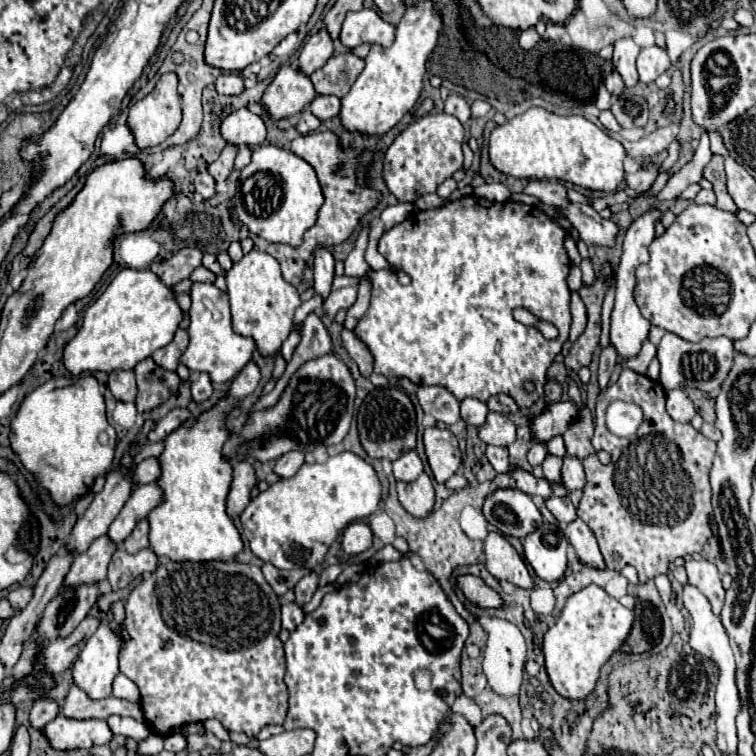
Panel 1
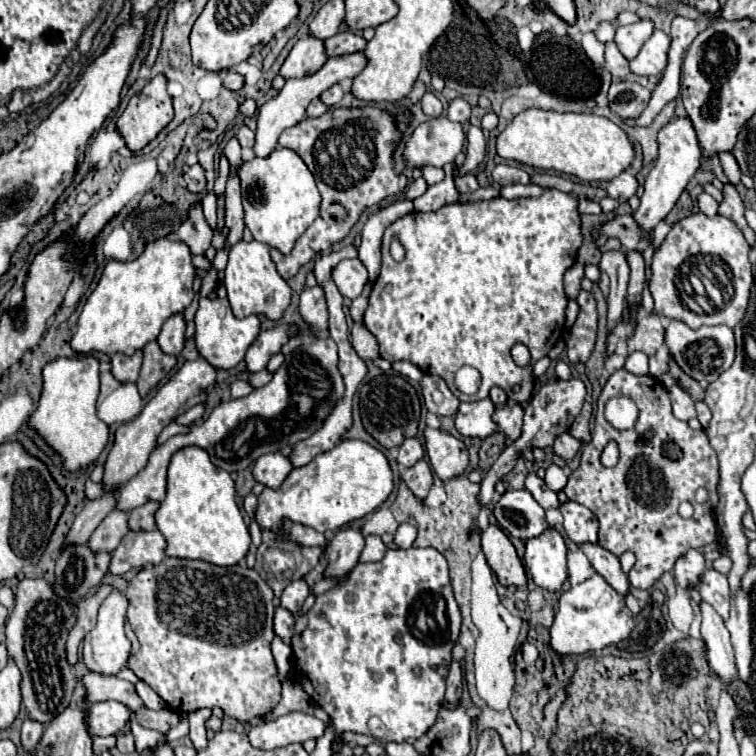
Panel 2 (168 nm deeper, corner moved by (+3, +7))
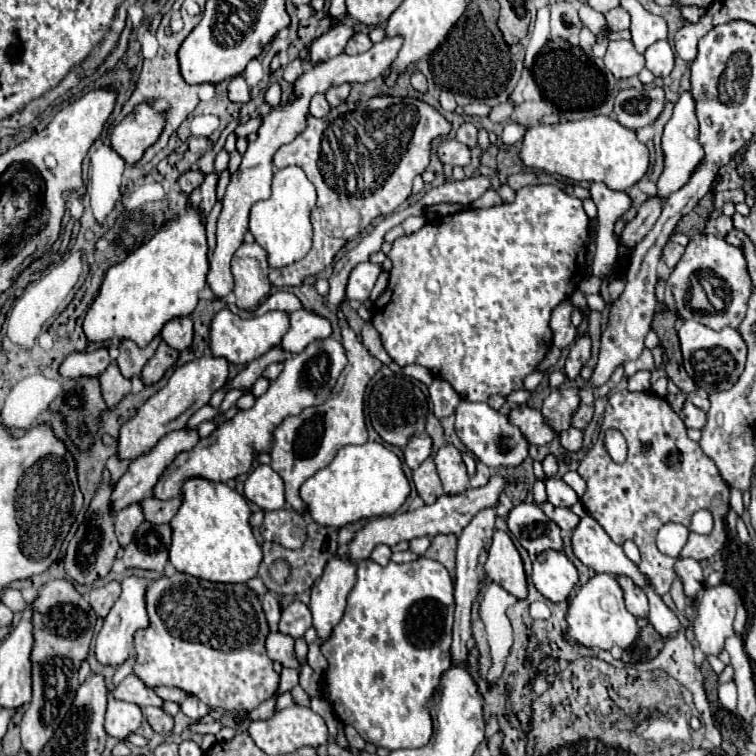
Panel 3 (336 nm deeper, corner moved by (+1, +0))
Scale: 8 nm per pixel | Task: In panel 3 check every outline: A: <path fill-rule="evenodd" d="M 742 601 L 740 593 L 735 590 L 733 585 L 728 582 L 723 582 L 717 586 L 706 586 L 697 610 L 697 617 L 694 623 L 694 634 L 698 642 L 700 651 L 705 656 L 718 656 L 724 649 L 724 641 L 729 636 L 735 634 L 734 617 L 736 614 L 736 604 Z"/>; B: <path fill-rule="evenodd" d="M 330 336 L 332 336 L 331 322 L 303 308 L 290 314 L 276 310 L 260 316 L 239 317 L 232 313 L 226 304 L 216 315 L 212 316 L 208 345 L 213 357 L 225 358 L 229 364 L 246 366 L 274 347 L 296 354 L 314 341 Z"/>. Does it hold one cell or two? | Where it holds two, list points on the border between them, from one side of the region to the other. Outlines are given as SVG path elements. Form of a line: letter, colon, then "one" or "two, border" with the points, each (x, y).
A: one
B: two, border (289, 314), (288, 326), (276, 346)

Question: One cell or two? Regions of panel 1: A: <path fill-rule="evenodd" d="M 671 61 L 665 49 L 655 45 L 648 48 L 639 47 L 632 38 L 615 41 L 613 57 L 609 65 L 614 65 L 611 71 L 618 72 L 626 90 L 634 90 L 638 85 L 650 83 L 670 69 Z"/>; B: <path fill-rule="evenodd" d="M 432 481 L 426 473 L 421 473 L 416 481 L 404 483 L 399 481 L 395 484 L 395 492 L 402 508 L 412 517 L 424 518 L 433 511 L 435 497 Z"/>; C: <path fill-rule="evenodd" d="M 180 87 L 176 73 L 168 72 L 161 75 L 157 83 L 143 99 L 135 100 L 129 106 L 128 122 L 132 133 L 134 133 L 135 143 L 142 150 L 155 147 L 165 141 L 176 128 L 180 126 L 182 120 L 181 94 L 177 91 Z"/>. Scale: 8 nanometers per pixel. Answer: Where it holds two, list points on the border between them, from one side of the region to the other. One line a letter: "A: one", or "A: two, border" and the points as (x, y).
A: two, border (641, 49), (635, 59), (639, 84)
B: one
C: one

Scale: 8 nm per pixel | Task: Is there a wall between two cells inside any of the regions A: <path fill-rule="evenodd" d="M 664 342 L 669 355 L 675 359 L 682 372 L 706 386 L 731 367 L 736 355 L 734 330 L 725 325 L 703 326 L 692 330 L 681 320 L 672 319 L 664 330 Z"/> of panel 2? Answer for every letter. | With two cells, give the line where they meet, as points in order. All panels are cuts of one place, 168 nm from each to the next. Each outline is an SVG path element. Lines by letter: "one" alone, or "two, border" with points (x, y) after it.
A: one

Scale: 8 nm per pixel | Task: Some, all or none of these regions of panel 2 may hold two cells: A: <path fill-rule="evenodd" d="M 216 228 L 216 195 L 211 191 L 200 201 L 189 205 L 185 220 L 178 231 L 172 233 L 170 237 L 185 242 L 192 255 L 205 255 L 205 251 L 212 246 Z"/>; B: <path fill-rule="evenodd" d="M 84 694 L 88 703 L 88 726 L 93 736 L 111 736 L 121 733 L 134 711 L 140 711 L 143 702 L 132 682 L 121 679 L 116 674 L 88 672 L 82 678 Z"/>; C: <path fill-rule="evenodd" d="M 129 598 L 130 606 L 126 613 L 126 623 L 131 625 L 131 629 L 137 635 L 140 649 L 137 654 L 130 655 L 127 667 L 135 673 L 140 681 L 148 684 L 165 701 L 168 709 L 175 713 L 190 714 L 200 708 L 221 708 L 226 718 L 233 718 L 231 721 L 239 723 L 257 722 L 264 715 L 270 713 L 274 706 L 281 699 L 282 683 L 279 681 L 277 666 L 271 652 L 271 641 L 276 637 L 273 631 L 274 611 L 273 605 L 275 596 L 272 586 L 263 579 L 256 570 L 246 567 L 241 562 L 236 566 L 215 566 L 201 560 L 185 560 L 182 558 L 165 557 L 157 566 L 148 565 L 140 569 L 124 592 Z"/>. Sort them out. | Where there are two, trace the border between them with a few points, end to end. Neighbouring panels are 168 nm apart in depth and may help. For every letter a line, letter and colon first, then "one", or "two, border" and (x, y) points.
A: two, border (200, 200), (204, 219), (214, 230)
B: two, border (88, 703), (114, 699), (123, 703), (132, 712)
C: one

